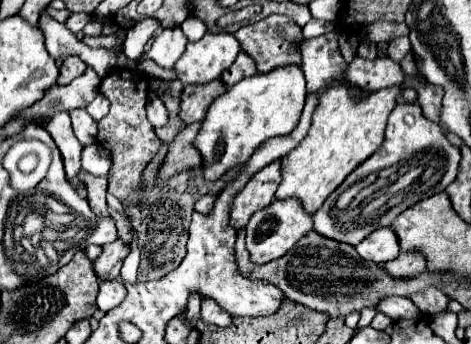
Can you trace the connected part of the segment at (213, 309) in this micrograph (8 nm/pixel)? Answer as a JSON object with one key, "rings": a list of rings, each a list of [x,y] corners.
{"rings":[[[202,299],[200,319],[218,327],[228,327],[232,324],[232,317],[226,311],[222,311],[214,299]]]}

